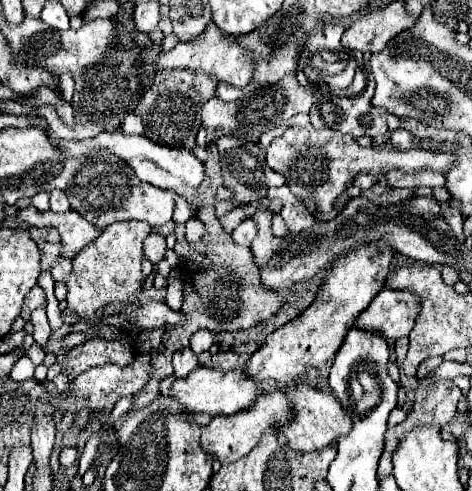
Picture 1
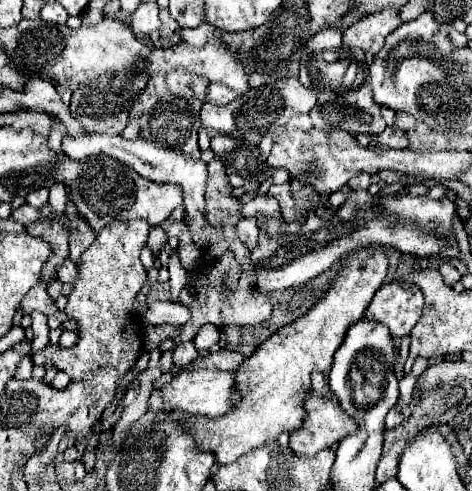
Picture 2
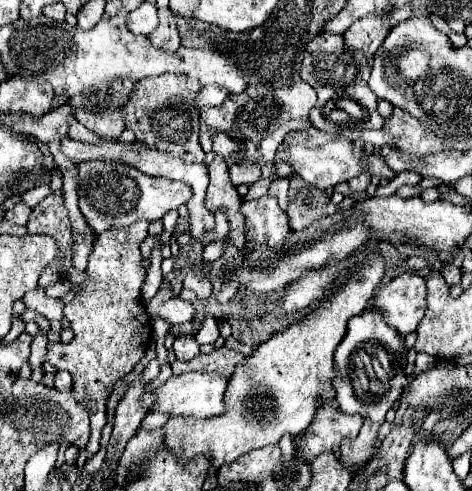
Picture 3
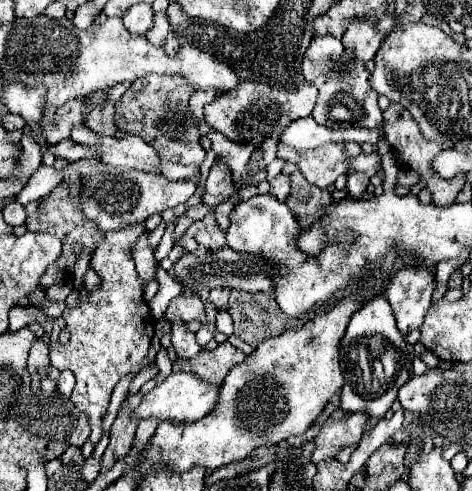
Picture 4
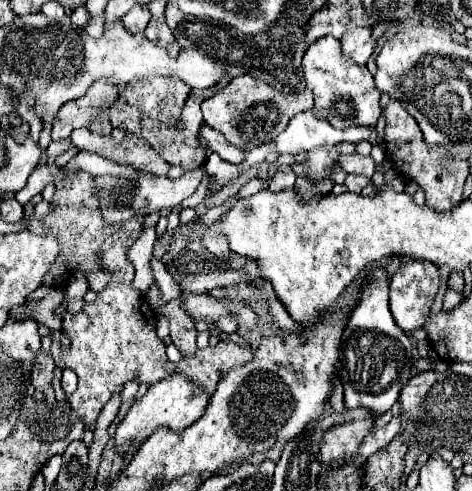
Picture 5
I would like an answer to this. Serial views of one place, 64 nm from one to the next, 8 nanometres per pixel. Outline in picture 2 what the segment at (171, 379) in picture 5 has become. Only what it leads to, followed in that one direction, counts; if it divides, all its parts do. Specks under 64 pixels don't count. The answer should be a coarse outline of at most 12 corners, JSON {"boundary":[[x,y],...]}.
{"boundary":[[180,372],[162,388],[174,410],[224,416],[234,408],[236,374]]}

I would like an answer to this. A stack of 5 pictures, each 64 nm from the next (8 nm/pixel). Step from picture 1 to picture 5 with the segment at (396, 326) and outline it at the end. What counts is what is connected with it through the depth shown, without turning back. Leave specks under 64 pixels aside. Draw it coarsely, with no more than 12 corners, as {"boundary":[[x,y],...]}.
{"boundary":[[410,260],[390,280],[390,310],[404,334],[422,328],[440,276]]}

